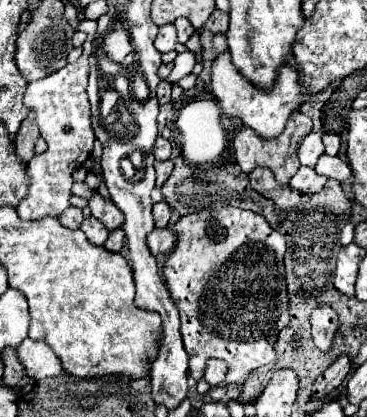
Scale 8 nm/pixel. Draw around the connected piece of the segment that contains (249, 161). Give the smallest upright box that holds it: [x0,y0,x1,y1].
[233,113,311,185]

